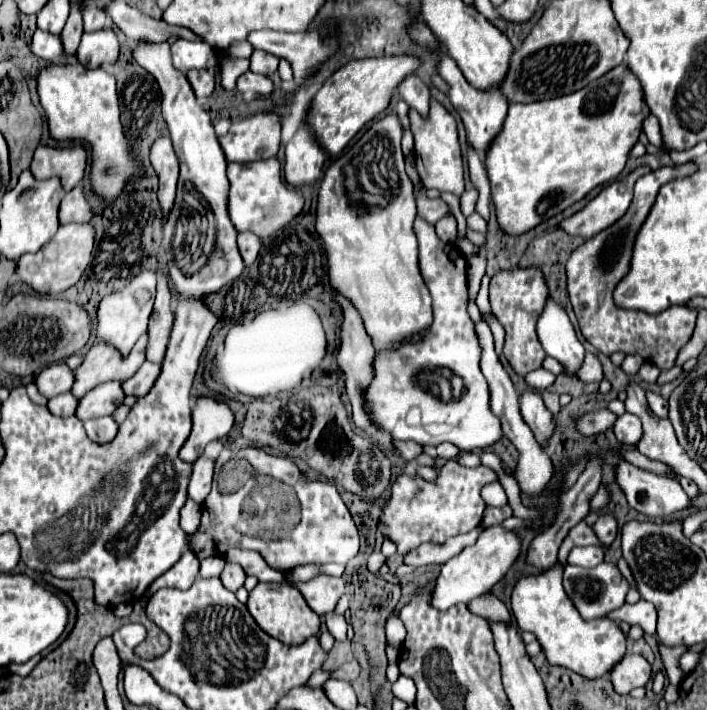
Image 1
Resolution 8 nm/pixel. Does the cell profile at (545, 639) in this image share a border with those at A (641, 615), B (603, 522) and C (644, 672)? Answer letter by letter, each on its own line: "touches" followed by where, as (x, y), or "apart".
A: touches (612, 619)
B: apart
C: touches (616, 664)

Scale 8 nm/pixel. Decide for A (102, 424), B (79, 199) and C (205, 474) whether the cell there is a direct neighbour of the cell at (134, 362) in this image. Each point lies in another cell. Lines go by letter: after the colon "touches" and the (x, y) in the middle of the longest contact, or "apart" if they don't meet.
A: apart
B: apart
C: apart

